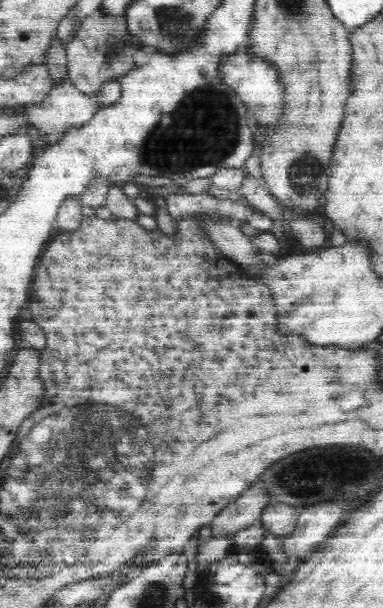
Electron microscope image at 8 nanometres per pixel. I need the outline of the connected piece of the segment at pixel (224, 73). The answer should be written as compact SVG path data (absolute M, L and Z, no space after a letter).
M248 40L244 44L233 54L223 54L223 58L219 58L219 62L216 63L219 65L219 78L223 84L231 87L239 95L239 99L247 107L247 118L248 114L253 114L253 122L263 124L267 128L267 124L273 124L284 109L282 105L285 101L282 100L284 90L279 84L278 70L274 64L251 56L248 52Z

